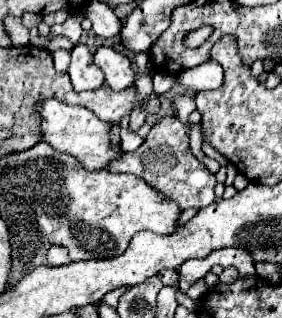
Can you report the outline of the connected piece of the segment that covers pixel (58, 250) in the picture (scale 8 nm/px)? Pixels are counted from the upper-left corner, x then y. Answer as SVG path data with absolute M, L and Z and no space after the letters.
M50 246L46 258L48 258L50 266L60 266L60 264L70 262L70 256L68 256L68 252L62 246Z

